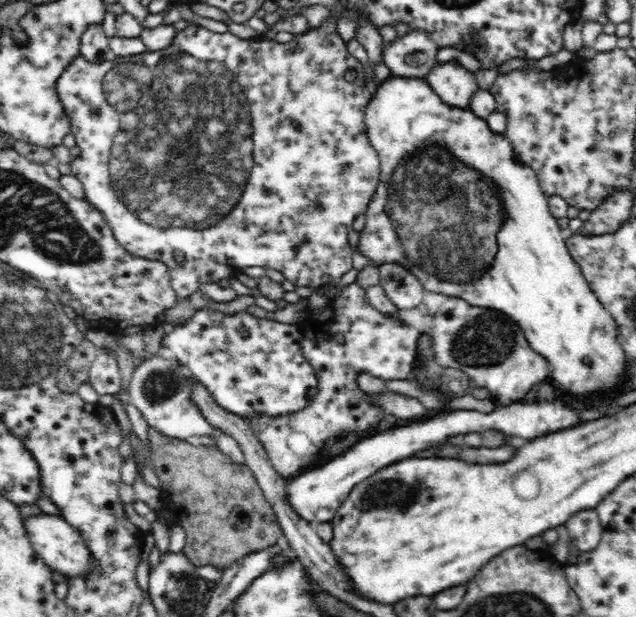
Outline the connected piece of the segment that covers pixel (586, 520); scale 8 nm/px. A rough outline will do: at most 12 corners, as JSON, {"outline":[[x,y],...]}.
{"outline":[[594,509],[563,525],[579,552],[596,549],[602,524]]}

